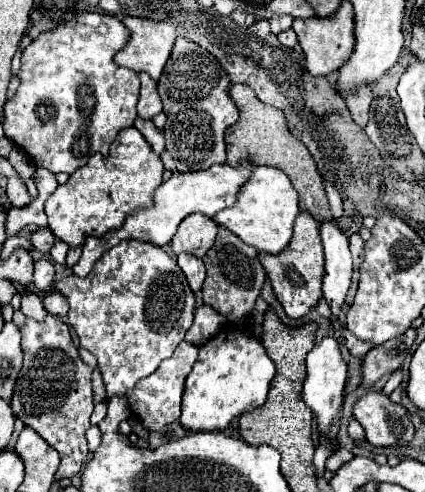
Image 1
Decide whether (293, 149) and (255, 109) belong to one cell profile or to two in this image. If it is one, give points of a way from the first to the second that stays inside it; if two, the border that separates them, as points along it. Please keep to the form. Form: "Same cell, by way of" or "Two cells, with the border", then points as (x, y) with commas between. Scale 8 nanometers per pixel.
Same cell, by way of (273, 131)

